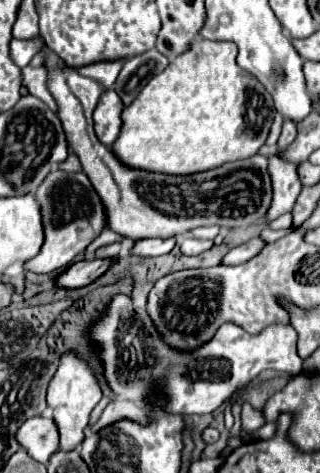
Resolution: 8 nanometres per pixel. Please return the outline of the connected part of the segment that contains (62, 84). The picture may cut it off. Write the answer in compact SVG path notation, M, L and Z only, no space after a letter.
M43 46L41 52L45 54L47 90L51 92L53 100L57 102L57 118L61 120L63 132L67 136L69 152L73 152L79 158L83 172L87 174L95 192L99 194L103 208L105 208L105 216L107 216L107 228L125 238L121 242L119 256L130 254L134 243L137 240L143 240L143 238L155 238L155 236L171 238L171 236L183 234L187 230L193 230L197 226L209 226L209 224L217 224L223 228L241 228L241 226L251 226L265 216L265 212L271 204L271 178L267 172L265 156L257 154L257 156L251 156L245 160L223 164L223 166L207 170L207 172L199 172L195 176L163 176L163 174L153 174L153 172L143 172L143 170L131 170L131 168L123 166L113 156L111 148L99 144L99 140L93 132L93 118L91 118L93 110L91 108L97 106L99 96L103 94L103 88L99 88L99 84L95 84L93 80L79 76L79 72L75 68L67 66L63 60L59 60L59 56L55 56L55 52L49 50L47 46Z

